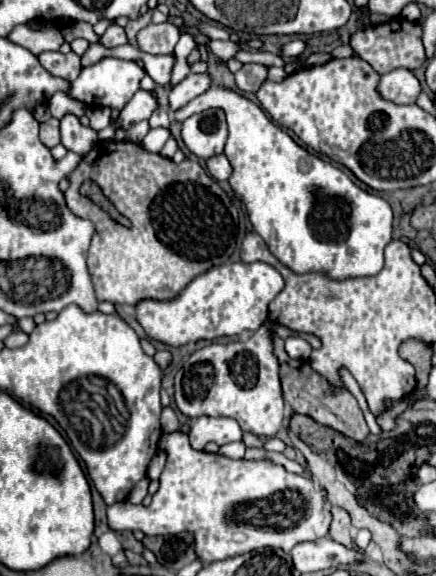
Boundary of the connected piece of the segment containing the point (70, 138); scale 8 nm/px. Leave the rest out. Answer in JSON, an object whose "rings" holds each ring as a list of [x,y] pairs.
{"rings":[[[66,114],[60,120],[60,134],[62,134],[62,144],[66,146],[66,150],[76,152],[78,156],[86,156],[96,144],[96,132],[82,126],[78,118],[72,114]]]}

